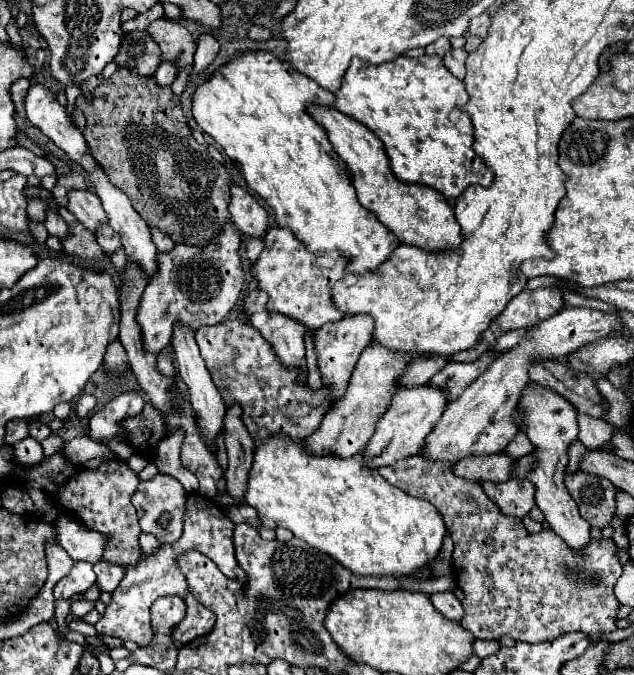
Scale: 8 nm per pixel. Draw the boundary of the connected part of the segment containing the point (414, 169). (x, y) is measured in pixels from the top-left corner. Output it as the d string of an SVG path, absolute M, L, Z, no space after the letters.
M399 55L393 61L381 65L365 65L359 63L357 57L351 61L347 73L343 75L341 89L335 95L335 107L353 117L355 121L363 123L371 129L385 145L385 153L389 157L391 169L395 177L403 183L421 183L437 189L445 197L459 197L465 187L481 185L489 187L493 181L493 173L487 165L481 165L479 157L473 153L473 125L469 113L461 107L469 101L463 81L455 79L443 61L435 55L421 55L421 57L407 57Z

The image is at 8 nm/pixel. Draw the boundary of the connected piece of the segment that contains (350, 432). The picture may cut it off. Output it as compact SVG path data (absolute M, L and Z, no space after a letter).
M369 345L361 353L355 371L349 379L347 397L343 397L343 401L339 401L335 409L329 409L329 413L323 417L315 433L305 437L303 445L307 447L307 453L311 455L325 453L325 455L335 455L345 459L357 455L363 449L363 445L367 445L367 441L371 439L371 433L375 429L375 417L379 417L379 413L387 409L393 393L397 391L395 377L399 377L399 373L403 373L405 367L407 363L403 363L403 357L391 357L387 349L375 349L375 345Z

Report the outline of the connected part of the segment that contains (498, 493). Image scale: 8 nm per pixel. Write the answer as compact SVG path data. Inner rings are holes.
M509 479L505 483L483 483L485 495L499 507L503 515L523 519L535 505L535 485L531 481Z

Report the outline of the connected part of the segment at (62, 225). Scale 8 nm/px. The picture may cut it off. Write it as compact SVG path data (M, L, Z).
M51 209L47 211L45 227L47 227L49 235L55 235L55 237L57 237L57 239L61 239L61 241L69 237L69 227L67 227L67 223L65 223L57 213L53 213Z

